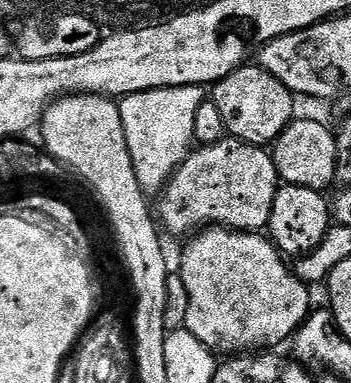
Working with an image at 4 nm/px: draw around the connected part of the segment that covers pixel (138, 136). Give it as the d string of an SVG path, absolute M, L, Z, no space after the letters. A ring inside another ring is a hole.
M177 86L176 88L158 88L145 90L132 96L124 96L118 101L121 110L121 122L125 126L125 142L129 142L129 158L133 162L133 174L137 174L137 182L144 193L162 193L171 181L171 176L191 155L195 144L193 121L197 118L197 106L205 99L204 89L200 86Z

